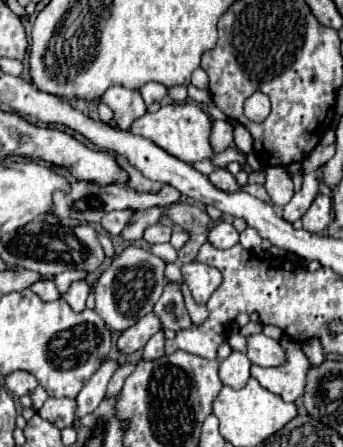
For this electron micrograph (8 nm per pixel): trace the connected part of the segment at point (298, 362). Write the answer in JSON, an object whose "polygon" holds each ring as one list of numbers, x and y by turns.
{"polygon":[[283,337,281,347,285,351,285,361,279,367,253,365,251,377,255,377,261,387,279,395,283,401,293,403,303,393,303,381,311,363,295,339]]}

